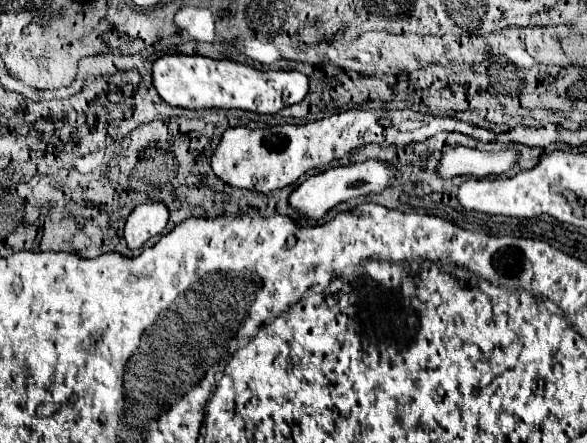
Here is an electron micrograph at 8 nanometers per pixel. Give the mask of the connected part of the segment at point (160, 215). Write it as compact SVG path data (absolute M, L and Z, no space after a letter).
M161 203L137 205L125 223L125 241L129 249L143 247L151 237L159 235L169 221L169 209Z

